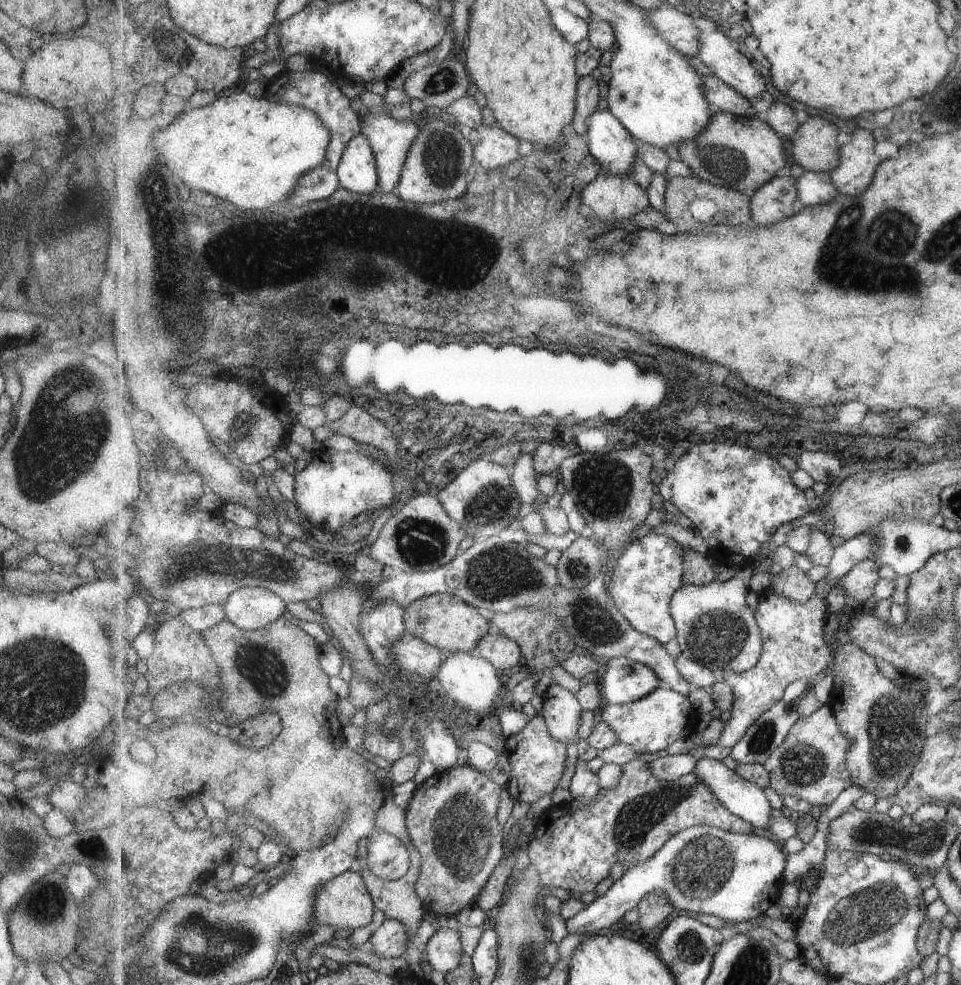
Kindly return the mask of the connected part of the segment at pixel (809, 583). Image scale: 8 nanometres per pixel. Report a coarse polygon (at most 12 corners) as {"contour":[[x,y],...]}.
{"contour":[[793,565],[775,573],[772,590],[793,602],[815,596],[815,582]]}

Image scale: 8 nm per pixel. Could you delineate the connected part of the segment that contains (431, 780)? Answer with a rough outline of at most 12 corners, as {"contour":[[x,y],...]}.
{"contour":[[468,763],[415,790],[428,913],[462,919],[505,856],[501,786]]}

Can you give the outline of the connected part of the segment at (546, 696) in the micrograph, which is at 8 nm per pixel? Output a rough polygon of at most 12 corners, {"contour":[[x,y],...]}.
{"contour":[[544,682],[541,715],[563,744],[577,745],[581,704],[557,682]]}

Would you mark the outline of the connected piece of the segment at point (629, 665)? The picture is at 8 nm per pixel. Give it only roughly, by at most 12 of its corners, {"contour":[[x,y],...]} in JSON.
{"contour":[[619,657],[604,662],[606,704],[624,705],[655,692],[649,665]]}

